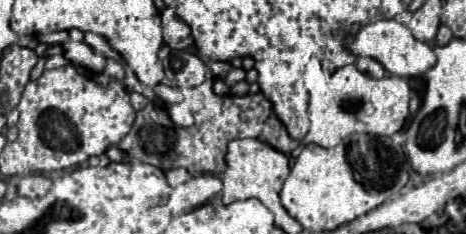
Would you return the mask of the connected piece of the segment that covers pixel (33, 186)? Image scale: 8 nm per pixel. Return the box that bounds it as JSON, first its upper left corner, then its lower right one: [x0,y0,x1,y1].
[17,174,51,198]

